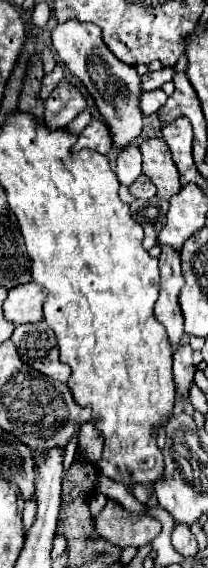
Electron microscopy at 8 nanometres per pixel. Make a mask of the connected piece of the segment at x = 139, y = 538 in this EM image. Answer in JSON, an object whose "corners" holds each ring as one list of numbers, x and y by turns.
{"corners":[[108,501,106,507,94,517,98,537,106,539,120,549,126,547,144,547,160,533,160,521,146,515,136,515,126,511,114,501]]}

